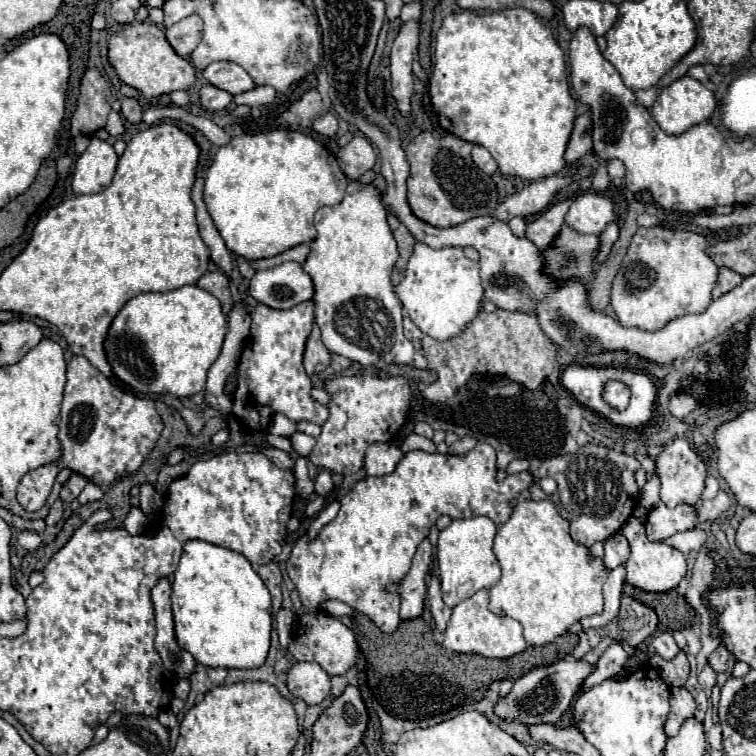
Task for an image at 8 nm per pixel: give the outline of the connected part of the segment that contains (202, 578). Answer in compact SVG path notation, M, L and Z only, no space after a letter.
M188 540L172 582L172 614L178 646L210 668L258 668L270 648L270 592L250 562L228 548Z

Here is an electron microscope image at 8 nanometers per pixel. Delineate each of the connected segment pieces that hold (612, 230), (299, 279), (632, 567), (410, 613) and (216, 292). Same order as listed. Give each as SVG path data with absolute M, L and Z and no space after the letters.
M614 220L614 222L610 222L606 228L604 228L604 232L600 234L600 252L598 252L598 256L596 256L596 264L600 264L600 262L604 262L604 258L608 256L608 252L610 252L610 248L612 248L612 244L618 240L618 222Z
M298 262L256 272L248 288L250 296L272 310L290 310L312 298L312 280Z
M630 518L622 530L620 530L628 542L630 542L630 556L624 564L626 568L626 582L634 588L640 588L644 592L668 592L680 584L680 580L686 576L686 558L682 552L668 544L650 542L644 534L644 518Z
M424 538L412 558L412 568L404 576L400 584L386 586L388 592L398 592L402 596L402 606L400 606L400 616L402 620L418 618L424 608L424 596L426 596L426 574L430 570L432 562L432 544L428 538Z
M206 272L198 280L198 286L220 300L224 314L228 314L232 310L232 298L230 298L230 290L228 290L228 280L226 280L226 276L222 272Z

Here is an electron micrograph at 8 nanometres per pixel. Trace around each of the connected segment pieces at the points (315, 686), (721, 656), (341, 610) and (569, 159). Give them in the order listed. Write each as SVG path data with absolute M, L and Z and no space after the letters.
M298 662L294 664L288 674L286 674L286 686L290 690L290 694L294 698L302 698L306 704L320 704L328 692L330 692L330 676L318 666L318 664L312 664L312 662Z
M720 644L720 646L710 654L708 662L710 662L710 666L712 666L716 672L728 672L728 670L734 668L736 656L734 656L724 644Z
M326 600L326 602L322 602L320 610L330 614L330 616L352 616L354 614L354 610L348 604L338 602L338 600Z
M590 114L578 116L574 120L574 130L570 134L568 146L566 146L566 166L574 164L576 160L580 160L584 154L588 154L592 150L592 140L590 140Z

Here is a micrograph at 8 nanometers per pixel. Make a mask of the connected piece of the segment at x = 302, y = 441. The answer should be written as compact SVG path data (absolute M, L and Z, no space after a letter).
M294 432L292 436L286 436L290 442L292 442L292 448L300 454L300 456L306 456L312 448L314 448L314 444L316 444L316 438L314 436L308 436L308 434L304 434L304 432Z

